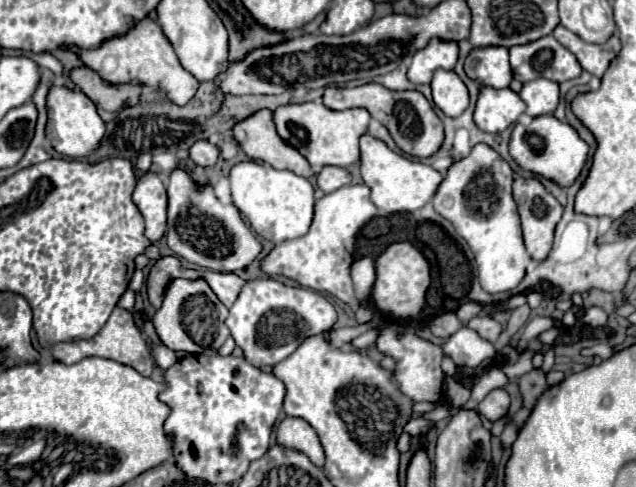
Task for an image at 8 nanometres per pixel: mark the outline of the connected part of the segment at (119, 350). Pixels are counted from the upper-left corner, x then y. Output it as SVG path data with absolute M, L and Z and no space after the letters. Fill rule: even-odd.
M119 307L113 309L111 317L107 319L103 329L95 337L77 339L77 341L63 341L63 343L53 345L53 357L65 365L73 365L85 357L105 357L105 359L113 359L113 361L119 361L123 365L129 365L145 377L149 377L153 373L153 359L151 359L151 353L147 349L147 343L145 343L141 331L135 327L131 313L125 309L119 309Z

